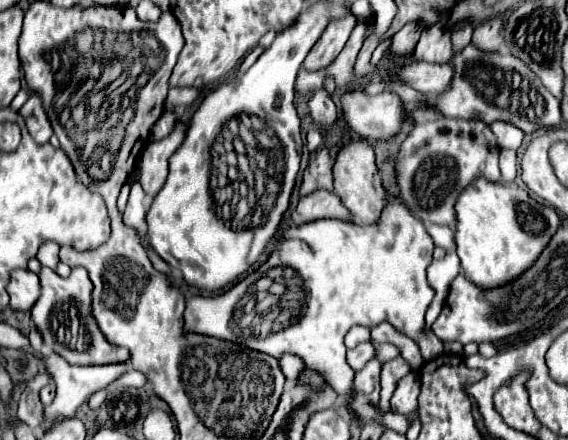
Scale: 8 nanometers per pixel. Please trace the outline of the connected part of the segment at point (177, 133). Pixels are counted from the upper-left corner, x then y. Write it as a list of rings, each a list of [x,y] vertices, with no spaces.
[[[177,121],[175,129],[165,139],[153,141],[143,149],[139,159],[141,185],[149,197],[155,197],[163,189],[163,183],[167,179],[169,157],[181,147],[183,139],[185,139],[185,125]]]

